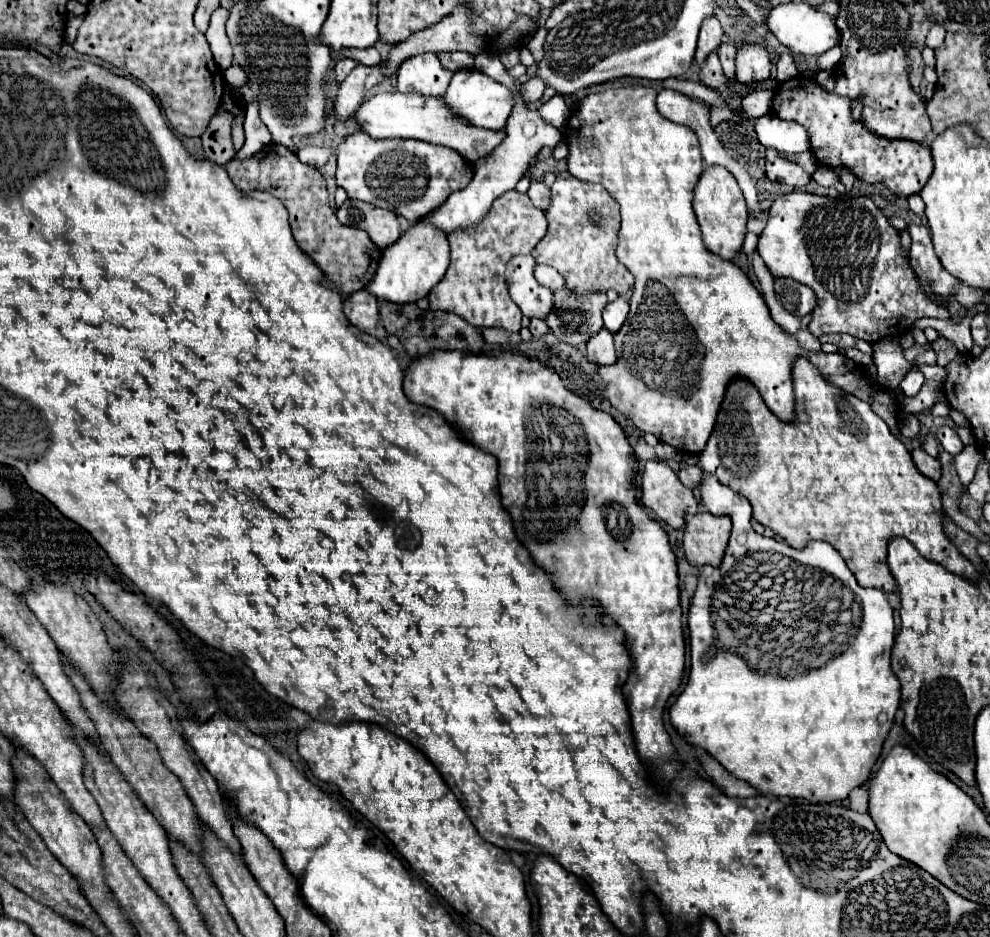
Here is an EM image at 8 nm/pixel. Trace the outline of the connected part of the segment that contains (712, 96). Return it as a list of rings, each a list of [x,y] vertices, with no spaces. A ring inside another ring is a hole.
[[[666,78],[662,84],[664,84],[664,88],[678,90],[678,92],[682,92],[684,96],[690,96],[690,98],[702,100],[702,102],[706,102],[706,104],[710,104],[710,106],[714,106],[714,104],[720,104],[720,102],[722,102],[722,100],[720,100],[720,96],[718,96],[714,90],[710,90],[710,88],[702,86],[700,82],[694,82],[694,80]]]

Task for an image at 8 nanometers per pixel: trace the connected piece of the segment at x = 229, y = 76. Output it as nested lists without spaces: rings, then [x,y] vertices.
[[[232,65],[223,71],[225,81],[232,86],[242,85],[246,82],[247,76],[245,71],[239,65]]]

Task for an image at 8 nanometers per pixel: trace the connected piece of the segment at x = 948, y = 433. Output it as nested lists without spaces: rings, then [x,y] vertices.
[[[940,428],[940,432],[938,432],[938,440],[942,442],[944,450],[946,450],[948,454],[952,454],[952,456],[956,456],[956,454],[960,454],[960,452],[964,450],[962,440],[958,438],[958,434],[956,434],[952,428]]]

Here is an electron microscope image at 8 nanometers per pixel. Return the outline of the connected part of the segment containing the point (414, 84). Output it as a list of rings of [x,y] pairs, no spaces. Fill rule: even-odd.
[[[422,54],[406,60],[396,78],[396,92],[420,92],[422,96],[442,96],[452,72],[440,66],[436,54]]]

